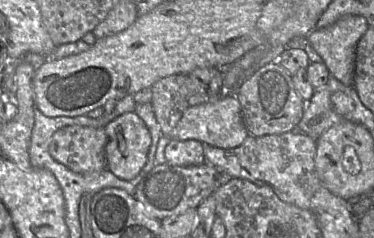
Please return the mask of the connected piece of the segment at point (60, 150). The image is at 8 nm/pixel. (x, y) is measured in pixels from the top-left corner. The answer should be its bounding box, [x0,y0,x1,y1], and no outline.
[49,125,107,174]

